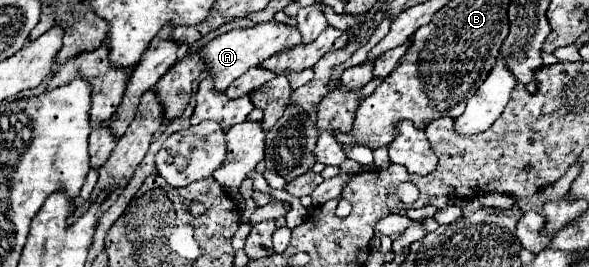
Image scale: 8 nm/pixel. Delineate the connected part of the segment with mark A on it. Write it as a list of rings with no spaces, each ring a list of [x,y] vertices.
[[[268,21],[268,23],[254,25],[250,29],[234,29],[234,31],[226,33],[226,35],[216,37],[214,41],[210,41],[208,45],[204,45],[200,49],[200,57],[206,63],[206,71],[214,79],[214,91],[224,93],[230,87],[230,83],[234,79],[238,79],[240,75],[244,75],[250,67],[258,67],[268,57],[278,55],[278,53],[282,53],[286,49],[294,49],[296,45],[300,45],[300,37],[298,37],[296,27],[288,27],[284,23]]]

